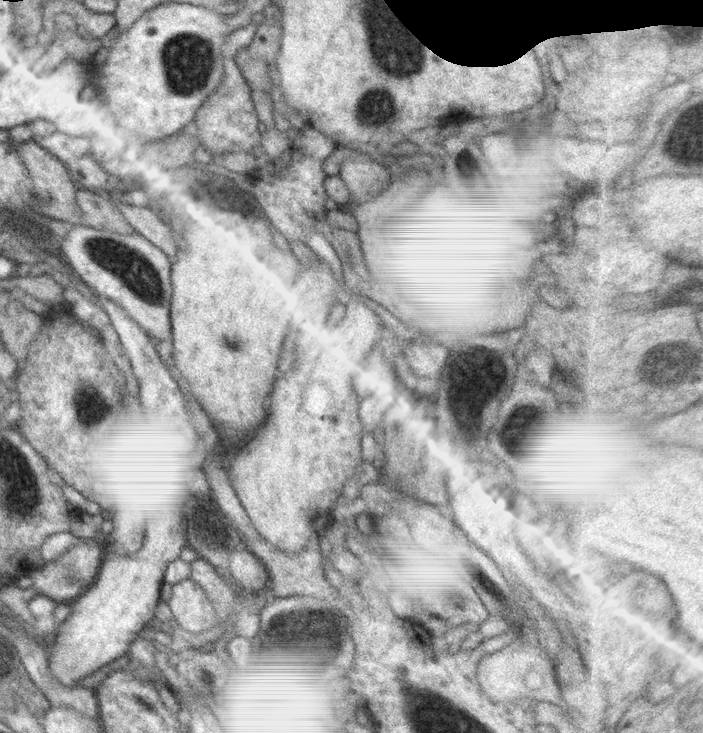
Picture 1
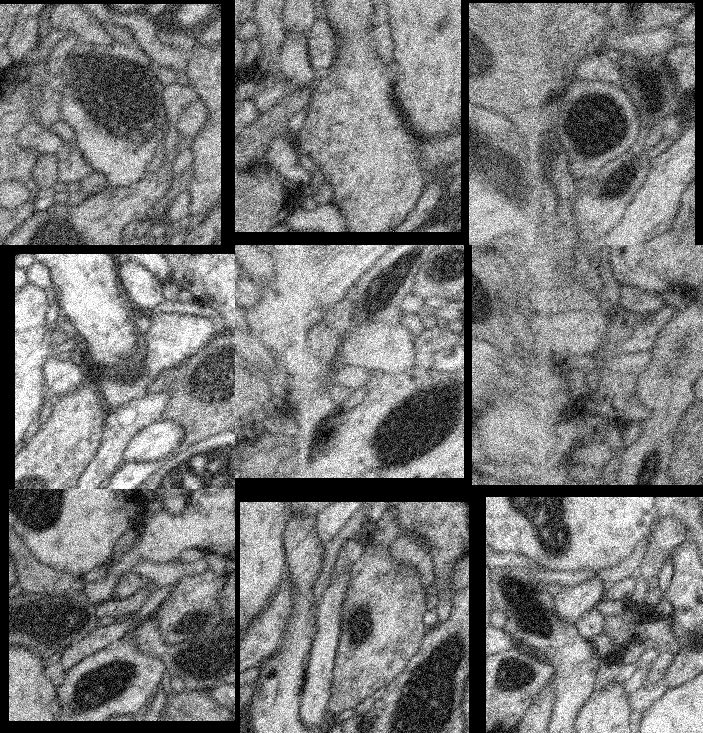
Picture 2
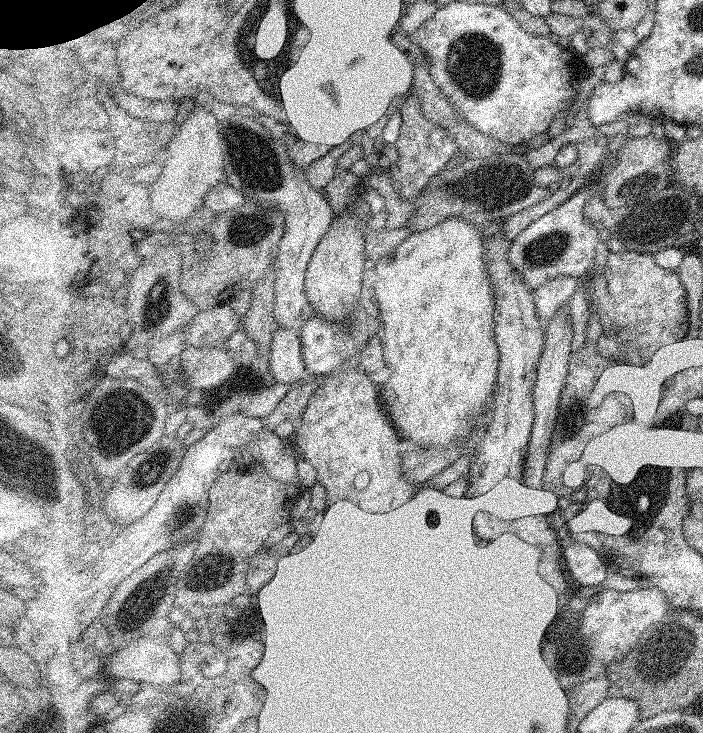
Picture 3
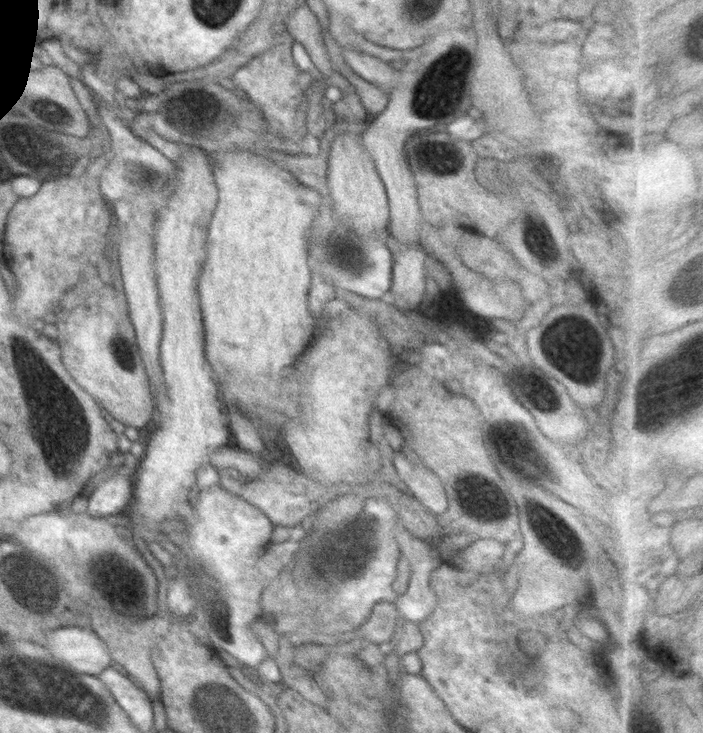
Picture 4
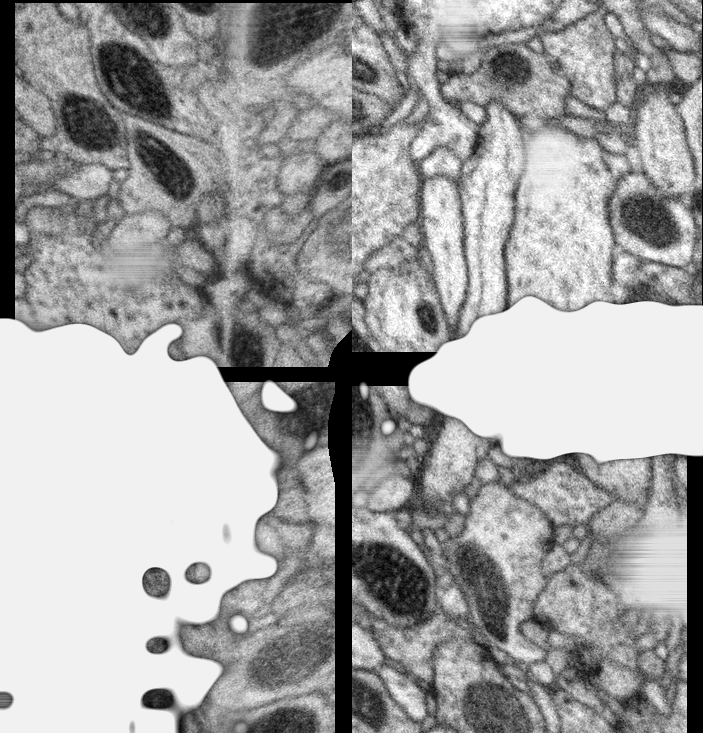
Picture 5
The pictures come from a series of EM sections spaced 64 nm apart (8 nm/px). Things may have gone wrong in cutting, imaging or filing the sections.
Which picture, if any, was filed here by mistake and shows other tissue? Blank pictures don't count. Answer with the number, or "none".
none

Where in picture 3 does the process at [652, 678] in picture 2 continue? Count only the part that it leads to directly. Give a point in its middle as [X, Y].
[400, 210]

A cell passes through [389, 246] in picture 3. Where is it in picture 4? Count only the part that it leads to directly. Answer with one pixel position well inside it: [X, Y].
[318, 165]

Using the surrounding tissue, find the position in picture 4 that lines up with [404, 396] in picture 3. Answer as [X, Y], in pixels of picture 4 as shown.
[289, 324]

